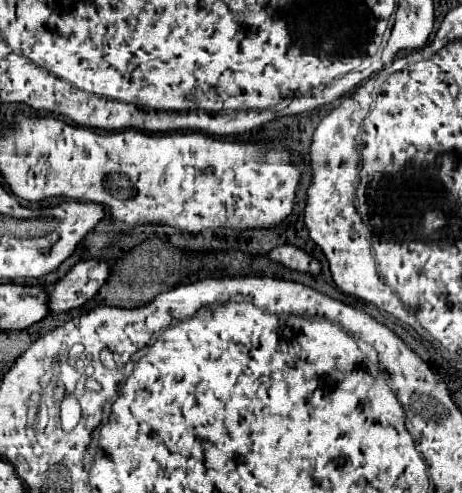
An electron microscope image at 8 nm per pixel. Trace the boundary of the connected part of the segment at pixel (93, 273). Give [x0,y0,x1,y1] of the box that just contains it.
[49,261,109,313]

